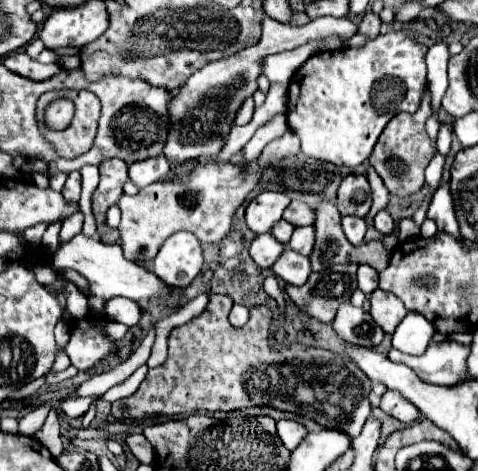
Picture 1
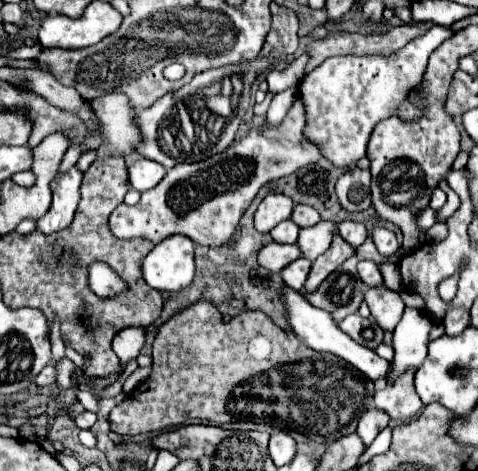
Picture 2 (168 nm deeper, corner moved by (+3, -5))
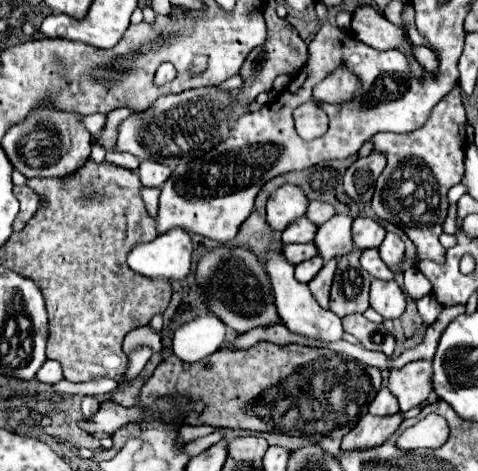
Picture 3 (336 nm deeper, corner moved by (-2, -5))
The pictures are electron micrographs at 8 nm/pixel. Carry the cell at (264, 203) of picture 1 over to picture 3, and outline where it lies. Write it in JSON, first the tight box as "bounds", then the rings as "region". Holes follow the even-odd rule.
{"bounds":[267,184,307,232],"region":[[[283,184],[273,190],[267,200],[267,222],[273,230],[283,232],[293,220],[305,216],[307,212],[307,196],[295,184]]]}

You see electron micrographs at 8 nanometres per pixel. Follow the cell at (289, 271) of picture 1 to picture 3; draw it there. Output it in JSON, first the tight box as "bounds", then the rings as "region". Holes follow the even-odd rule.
{"bounds":[295,256,323,282],"region":[[[315,256],[315,258],[311,258],[311,260],[305,260],[305,262],[301,262],[301,264],[297,264],[295,266],[295,278],[299,278],[301,282],[309,282],[309,280],[313,280],[315,278],[315,274],[323,268],[323,258],[321,256]]]}

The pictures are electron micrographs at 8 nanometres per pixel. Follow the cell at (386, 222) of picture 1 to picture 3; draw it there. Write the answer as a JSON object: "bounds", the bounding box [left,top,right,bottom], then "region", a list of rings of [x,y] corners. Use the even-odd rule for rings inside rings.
{"bounds":[379,232,405,274],"region":[[[389,232],[383,240],[383,244],[379,246],[379,252],[381,252],[381,260],[389,266],[389,270],[393,270],[397,274],[405,260],[405,242],[397,234]]]}

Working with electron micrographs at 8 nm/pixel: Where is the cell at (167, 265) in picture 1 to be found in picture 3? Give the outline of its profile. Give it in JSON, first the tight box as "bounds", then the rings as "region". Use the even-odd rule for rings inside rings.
{"bounds":[127,228,193,280],"region":[[[171,228],[151,242],[141,242],[127,254],[131,270],[151,278],[183,280],[191,270],[193,244],[185,230]]]}

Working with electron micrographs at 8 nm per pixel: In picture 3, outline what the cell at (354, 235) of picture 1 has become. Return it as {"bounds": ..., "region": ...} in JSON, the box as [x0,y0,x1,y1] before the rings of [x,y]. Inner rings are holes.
{"bounds":[353,216,387,250],"region":[[[359,216],[353,220],[353,240],[355,240],[355,246],[361,250],[377,248],[383,242],[385,234],[387,234],[385,228],[379,226],[379,222],[373,218]]]}

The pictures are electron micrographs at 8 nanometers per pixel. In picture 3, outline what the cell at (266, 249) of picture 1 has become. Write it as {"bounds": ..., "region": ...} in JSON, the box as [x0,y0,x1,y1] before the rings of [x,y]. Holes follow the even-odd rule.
{"bounds":[283,242,319,264],"region":[[[307,242],[307,244],[287,244],[283,248],[287,260],[291,260],[293,264],[299,264],[303,260],[309,260],[309,258],[315,258],[319,252],[317,252],[317,246],[313,242]]]}

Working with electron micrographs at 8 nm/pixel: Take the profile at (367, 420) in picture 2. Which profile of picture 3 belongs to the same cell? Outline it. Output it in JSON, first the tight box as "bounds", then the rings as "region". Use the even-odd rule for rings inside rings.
{"bounds":[369,388,399,416],"region":[[[381,388],[369,406],[369,412],[375,416],[389,416],[389,414],[395,414],[397,410],[399,410],[397,398],[387,388]]]}

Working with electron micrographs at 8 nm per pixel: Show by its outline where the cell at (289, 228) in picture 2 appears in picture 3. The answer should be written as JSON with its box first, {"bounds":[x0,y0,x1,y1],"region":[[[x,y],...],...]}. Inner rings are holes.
{"bounds":[283,216,317,244],"region":[[[303,216],[301,220],[291,222],[291,226],[287,230],[283,230],[283,244],[309,242],[315,238],[315,232],[317,232],[317,226]]]}

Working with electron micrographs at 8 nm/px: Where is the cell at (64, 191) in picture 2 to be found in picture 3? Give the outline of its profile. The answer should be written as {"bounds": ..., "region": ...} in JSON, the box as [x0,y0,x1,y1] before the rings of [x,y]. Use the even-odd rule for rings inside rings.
{"bounds":[1,104,91,178],"region":[[[41,104],[39,108],[31,110],[23,122],[13,124],[7,130],[1,140],[1,148],[5,150],[13,168],[23,176],[55,178],[75,172],[75,168],[87,160],[91,152],[91,134],[81,124],[81,116],[77,112],[61,112],[51,106],[47,108],[47,104]]]}

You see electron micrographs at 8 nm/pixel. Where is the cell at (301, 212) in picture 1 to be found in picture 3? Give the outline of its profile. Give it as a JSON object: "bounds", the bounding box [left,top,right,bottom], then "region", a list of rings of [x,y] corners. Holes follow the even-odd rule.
{"bounds":[307,200,337,226],"region":[[[315,200],[315,202],[309,202],[309,208],[307,208],[307,218],[311,218],[313,220],[313,224],[317,224],[317,226],[321,226],[323,222],[327,222],[329,218],[333,218],[337,212],[335,212],[335,208],[331,206],[331,204],[327,204],[327,202],[319,202],[319,200]]]}

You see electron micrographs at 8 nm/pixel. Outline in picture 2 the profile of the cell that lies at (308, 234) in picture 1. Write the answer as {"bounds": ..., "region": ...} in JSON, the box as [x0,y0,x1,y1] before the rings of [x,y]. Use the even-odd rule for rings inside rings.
{"bounds":[296,220,336,260],"region":[[[324,220],[318,222],[316,226],[302,228],[298,234],[298,242],[296,242],[302,256],[308,260],[316,260],[322,252],[326,252],[326,246],[330,246],[334,232],[336,232],[336,224],[324,222]]]}

